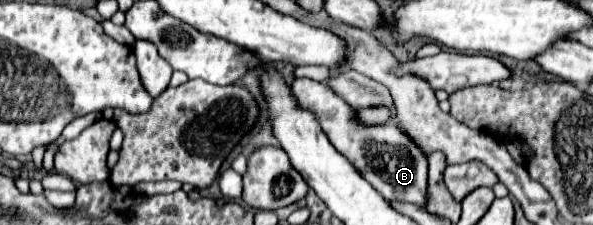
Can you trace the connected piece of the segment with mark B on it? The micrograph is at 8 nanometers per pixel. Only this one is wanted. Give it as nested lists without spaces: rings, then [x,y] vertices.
[[[299,79],[293,81],[293,93],[303,109],[313,111],[315,119],[323,127],[325,135],[343,153],[351,165],[367,179],[387,201],[405,201],[413,203],[419,209],[425,209],[429,195],[427,195],[427,175],[429,163],[423,149],[395,123],[383,125],[365,125],[351,105],[347,105],[327,83],[313,81],[313,79]]]

